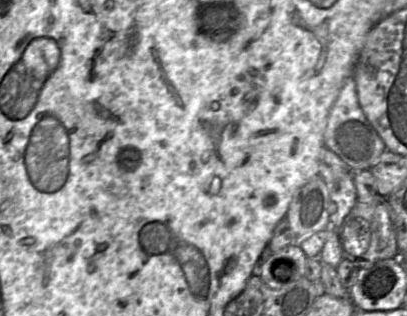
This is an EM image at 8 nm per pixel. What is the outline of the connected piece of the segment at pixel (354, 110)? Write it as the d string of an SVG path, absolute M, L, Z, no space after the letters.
M354 75L346 80L330 110L324 142L325 146L335 152L352 171L371 170L387 149L360 106Z

